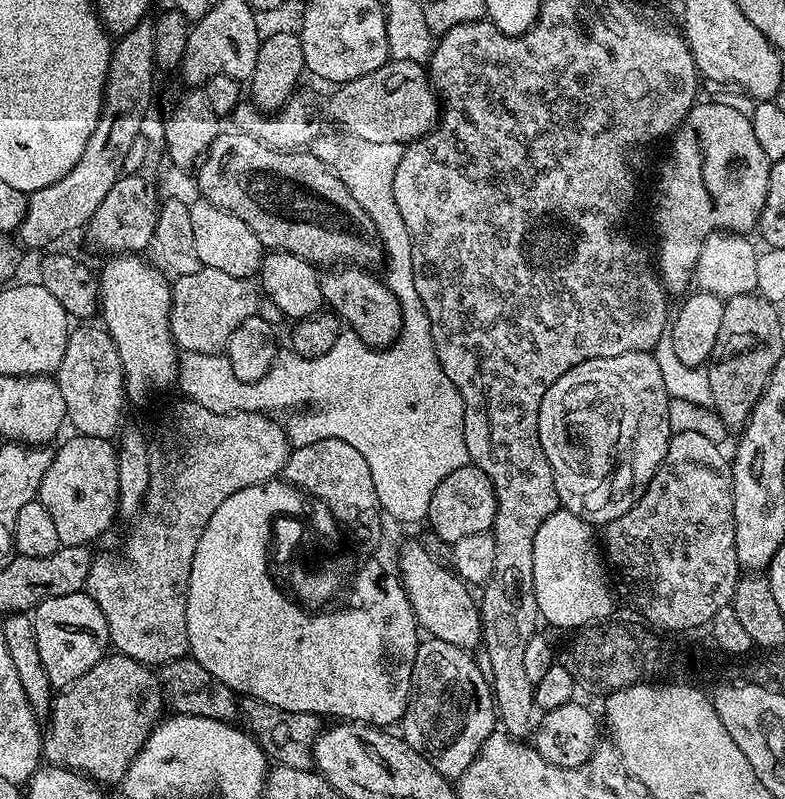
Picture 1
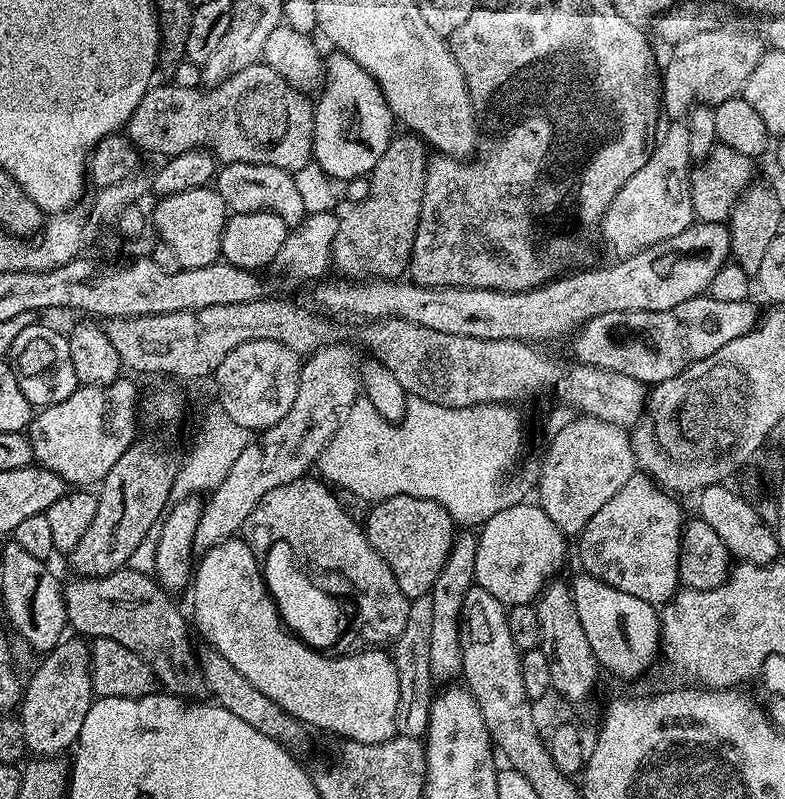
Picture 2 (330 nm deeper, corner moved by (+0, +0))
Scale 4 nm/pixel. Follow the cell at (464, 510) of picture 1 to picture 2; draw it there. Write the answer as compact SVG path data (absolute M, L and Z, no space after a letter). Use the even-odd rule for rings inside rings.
M395 496L371 505L366 525L368 540L378 550L378 554L390 566L394 574L394 582L398 582L398 590L406 594L409 601L427 596L434 586L434 578L442 570L446 558L450 554L450 546L454 535L454 521L450 513L433 500L415 500L412 496Z

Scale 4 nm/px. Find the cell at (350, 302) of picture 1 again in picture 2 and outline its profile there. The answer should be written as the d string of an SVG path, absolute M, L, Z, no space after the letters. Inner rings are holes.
M246 162L226 164L217 171L214 187L222 202L228 207L229 213L232 214L273 212L289 226L300 224L306 215L302 194L298 194L295 175L278 166L258 166Z

